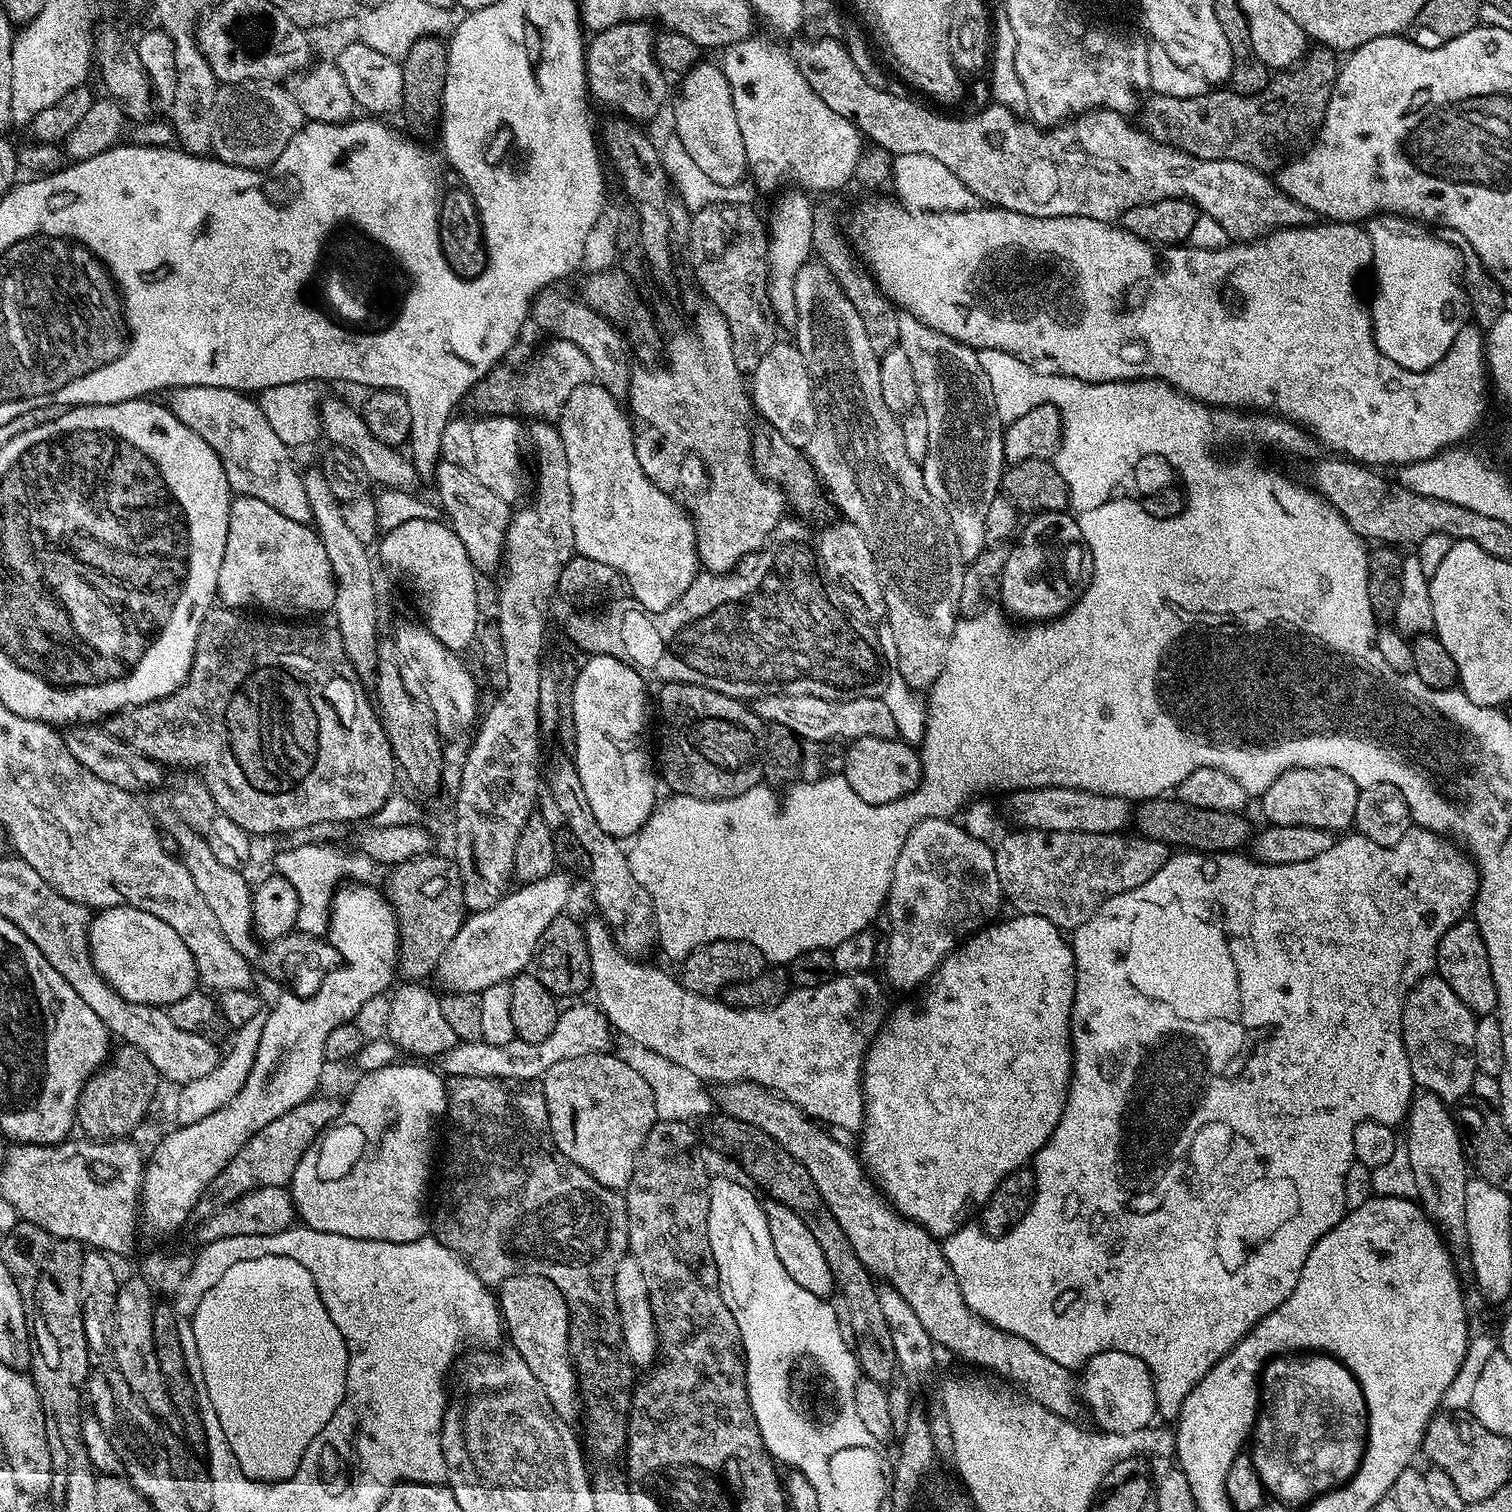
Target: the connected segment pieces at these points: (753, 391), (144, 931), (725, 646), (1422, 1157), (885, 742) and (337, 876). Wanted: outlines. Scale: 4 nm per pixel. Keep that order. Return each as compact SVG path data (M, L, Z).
M777 342L750 372L750 395L757 413L764 415L763 423L778 430L786 442L803 449L810 442L816 425L816 403L812 379L806 362L795 343Z
M125 903L99 909L88 925L88 945L98 974L130 1002L167 1006L197 991L194 958L186 950L186 942L162 918L154 918L146 910Z
M785 518L772 531L768 538L768 543L758 552L744 557L739 564L730 572L710 572L701 571L690 582L686 594L678 598L665 612L648 612L641 608L635 600L631 598L616 598L612 605L605 612L600 612L596 617L592 616L572 616L568 620L568 636L584 651L584 654L595 653L597 656L609 656L625 660L631 664L645 681L659 682L660 684L673 684L682 682L683 684L697 684L703 688L709 688L715 692L721 692L727 696L737 698L755 698L769 694L783 694L786 696L813 696L814 698L826 698L827 700L853 700L854 698L874 698L883 697L888 685L888 673L890 671L889 661L884 659L884 650L880 646L880 636L868 624L863 624L860 620L851 620L846 613L840 609L841 601L834 595L818 559L818 553L814 547L814 532L807 528L805 521L800 518Z
M1421 1091L1413 1095L1406 1117L1406 1147L1410 1170L1414 1170L1415 1199L1440 1231L1453 1257L1464 1258L1468 1255L1466 1186L1470 1179L1470 1160L1466 1155L1465 1141L1464 1144L1460 1141L1460 1132L1448 1108L1449 1105L1433 1092Z
M867 736L851 741L846 752L842 775L863 800L897 800L910 794L920 784L920 753L905 740L890 736Z
M296 844L277 854L274 872L275 875L286 878L298 893L296 928L307 936L323 937L332 918L332 898L338 885L345 878L352 882L371 881L372 868L374 869L372 859L359 850L347 852L346 849L335 848L332 844Z

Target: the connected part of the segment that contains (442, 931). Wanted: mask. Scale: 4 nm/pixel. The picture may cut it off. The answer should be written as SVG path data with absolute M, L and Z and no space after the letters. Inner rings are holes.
M436 855L413 856L389 871L392 873L388 876L386 895L400 931L398 972L408 982L424 982L435 973L442 954L446 954L446 946L454 942L466 919L462 874L456 861Z

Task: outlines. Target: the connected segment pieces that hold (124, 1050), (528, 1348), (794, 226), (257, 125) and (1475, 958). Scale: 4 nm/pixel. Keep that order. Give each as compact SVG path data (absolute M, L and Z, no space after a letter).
M121 1043L111 1049L104 1065L96 1069L80 1091L76 1118L78 1128L85 1137L93 1140L115 1140L128 1138L132 1131L144 1120L148 1107L152 1104L152 1095L156 1092L156 1080L161 1079L159 1070L138 1050L138 1046Z
M519 1271L499 1285L498 1307L506 1336L512 1339L511 1347L522 1358L522 1362L530 1366L530 1374L538 1378L553 1413L565 1422L579 1421L582 1416L582 1405L580 1389L576 1383L576 1369L573 1368L572 1357L568 1354L568 1307L558 1286L554 1286L554 1282L550 1282L550 1278L545 1276Z
M788 190L780 198L781 200L772 208L772 217L767 217L766 220L768 234L768 296L772 300L772 308L777 314L779 323L792 326L796 322L794 278L800 267L807 264L813 255L812 213L814 211L814 200L804 190Z
M247 80L237 84L220 84L212 111L212 151L215 159L239 168L268 170L286 150L290 138L306 121L298 102L280 82Z
M1475 919L1460 920L1454 926L1450 926L1450 930L1446 930L1446 934L1442 934L1436 951L1434 972L1435 975L1443 978L1446 986L1450 986L1450 990L1454 990L1454 994L1458 994L1458 998L1462 998L1462 1002L1477 1017L1496 1012L1498 990L1494 986L1494 974L1490 970L1490 958L1486 954L1486 942L1482 938Z

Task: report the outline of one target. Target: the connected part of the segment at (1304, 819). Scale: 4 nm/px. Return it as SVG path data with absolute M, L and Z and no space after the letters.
M1287 768L1259 797L1265 821L1278 826L1314 826L1333 834L1353 827L1360 788L1342 770Z

